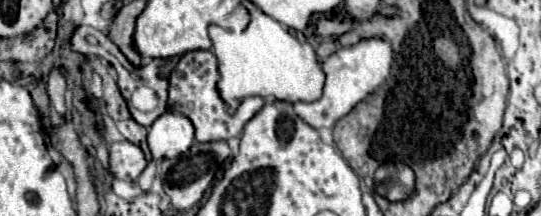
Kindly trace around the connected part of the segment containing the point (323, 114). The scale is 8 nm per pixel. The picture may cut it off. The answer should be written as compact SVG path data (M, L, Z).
M381 38L361 40L359 44L349 48L337 46L337 50L327 60L323 60L323 72L327 76L323 96L317 102L295 102L293 110L301 120L305 120L313 128L333 128L333 124L341 116L349 114L349 110L357 102L365 100L385 82L385 76L389 76L391 62L393 62L393 48L389 48L389 42Z

